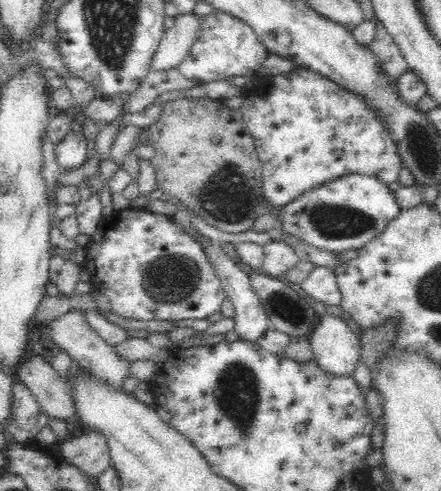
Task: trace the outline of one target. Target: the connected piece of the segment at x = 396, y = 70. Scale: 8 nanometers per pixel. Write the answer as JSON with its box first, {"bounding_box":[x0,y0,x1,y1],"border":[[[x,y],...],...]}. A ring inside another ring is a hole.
{"bounding_box":[368,20,409,79],"border":[[[379,20],[375,21],[375,36],[368,47],[379,59],[382,70],[387,76],[397,79],[409,69],[397,43],[392,36],[389,36],[387,29]]]}

